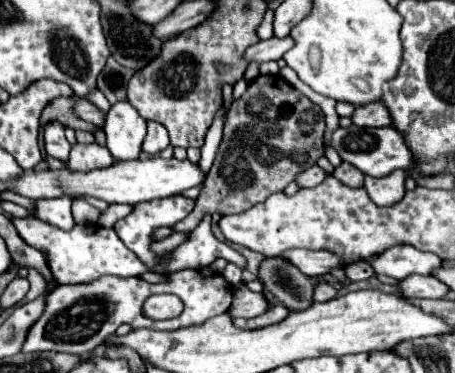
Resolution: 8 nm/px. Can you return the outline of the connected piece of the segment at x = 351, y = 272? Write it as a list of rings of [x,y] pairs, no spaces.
[[[357,262],[344,268],[346,277],[352,282],[363,281],[375,274],[373,268],[367,262]]]

